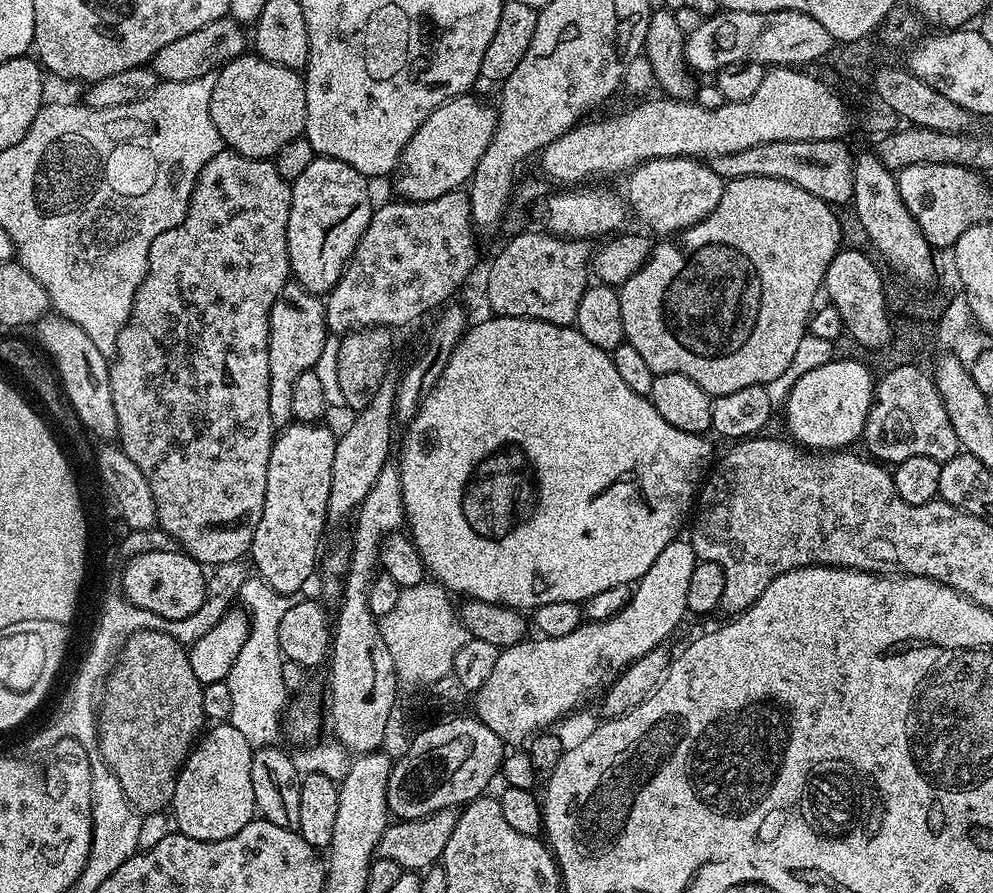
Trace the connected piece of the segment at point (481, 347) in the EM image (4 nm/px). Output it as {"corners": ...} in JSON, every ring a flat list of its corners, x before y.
{"corners":[[493,315,491,319,484,320,481,324,473,323,465,331,463,338,456,344,456,349,450,354,450,362,446,366,446,370,442,370,438,382,428,391,426,398,420,403,420,409,417,410,414,419,407,421,408,433,404,436,404,445,401,448,399,445,398,448,398,456,400,452,398,467,402,478,402,502,404,503,406,528,412,537,418,554,422,556,427,575,435,583,441,584,442,587,448,589,449,593,456,595,457,592,460,598,481,600,482,602,500,604,504,608,515,608,517,610,525,610,524,608,534,610,538,606,546,606,546,602,574,602,580,604,594,598,594,594,602,594,602,590,610,590,610,586,635,585,636,581,641,580,646,574,646,570,650,570,650,566,654,566,654,562,658,562,658,554,662,554,662,550,666,550,666,546,670,546,670,542,681,535,680,527,684,523,684,527,689,523,690,513,693,511,698,499,702,481,707,477,714,464,714,456,712,460,712,444,707,440,709,437,704,434,690,434,686,430,678,430,678,426,670,426,670,422,666,422,666,418,662,418,662,414,658,414,658,410,654,410,654,406,648,397,634,394,634,390,630,390,630,386,626,386,626,382,622,382,618,370,614,370,611,355,603,352,598,346,594,346,594,342,586,342,586,338,582,338,582,334,576,327,566,324,551,324,545,320,531,320,525,316]]}

